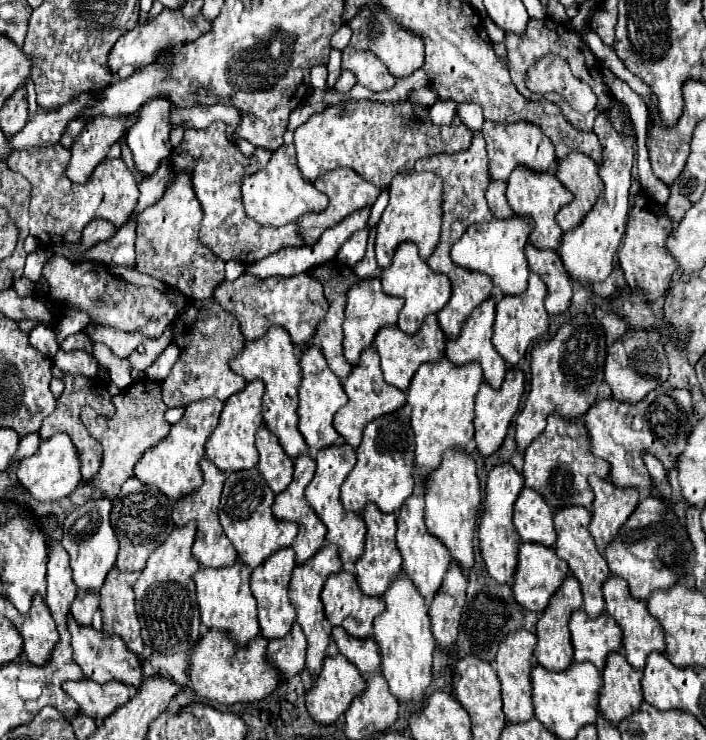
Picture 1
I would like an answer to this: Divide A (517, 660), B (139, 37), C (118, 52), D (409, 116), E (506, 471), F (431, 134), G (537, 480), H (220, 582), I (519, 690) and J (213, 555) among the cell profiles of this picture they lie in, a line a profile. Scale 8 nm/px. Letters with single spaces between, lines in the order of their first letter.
A I
B C
D F
E
G
H
J

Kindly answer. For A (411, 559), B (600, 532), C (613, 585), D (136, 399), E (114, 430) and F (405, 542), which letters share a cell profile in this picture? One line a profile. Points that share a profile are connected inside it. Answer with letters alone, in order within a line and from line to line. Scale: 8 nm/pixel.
A F
B
C
D E

